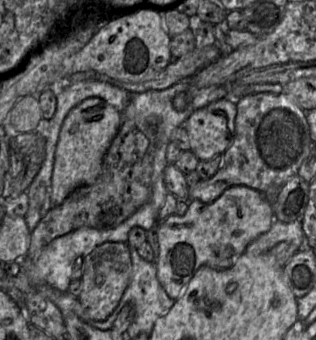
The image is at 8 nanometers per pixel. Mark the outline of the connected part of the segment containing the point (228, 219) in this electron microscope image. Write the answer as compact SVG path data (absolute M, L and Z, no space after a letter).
M245 185L229 187L212 203L190 200L184 215L173 214L159 223L157 277L160 284L170 298L178 299L202 265L216 269L214 256L219 251L228 248L235 264L254 239L270 230L274 220L275 213L264 194Z

